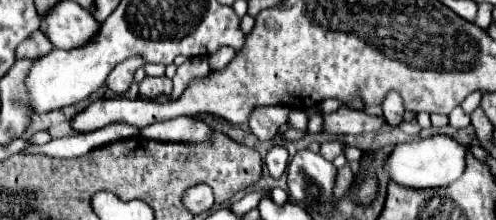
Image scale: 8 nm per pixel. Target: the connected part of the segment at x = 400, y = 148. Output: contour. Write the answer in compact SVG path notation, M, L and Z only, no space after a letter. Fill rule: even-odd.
M437 135L429 139L417 139L411 143L395 145L395 149L383 161L383 169L391 181L401 183L411 189L437 189L451 185L455 179L461 177L465 169L465 153L467 149L453 141L451 137Z

